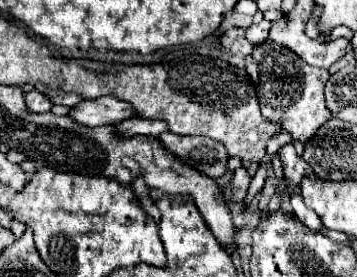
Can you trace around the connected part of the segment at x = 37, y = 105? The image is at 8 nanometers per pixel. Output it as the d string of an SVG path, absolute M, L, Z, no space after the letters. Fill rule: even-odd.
M31 90L31 92L27 92L25 94L25 102L27 102L27 106L33 110L33 112L47 112L47 110L51 110L51 100L47 100L47 96L41 92L39 94L39 90Z

